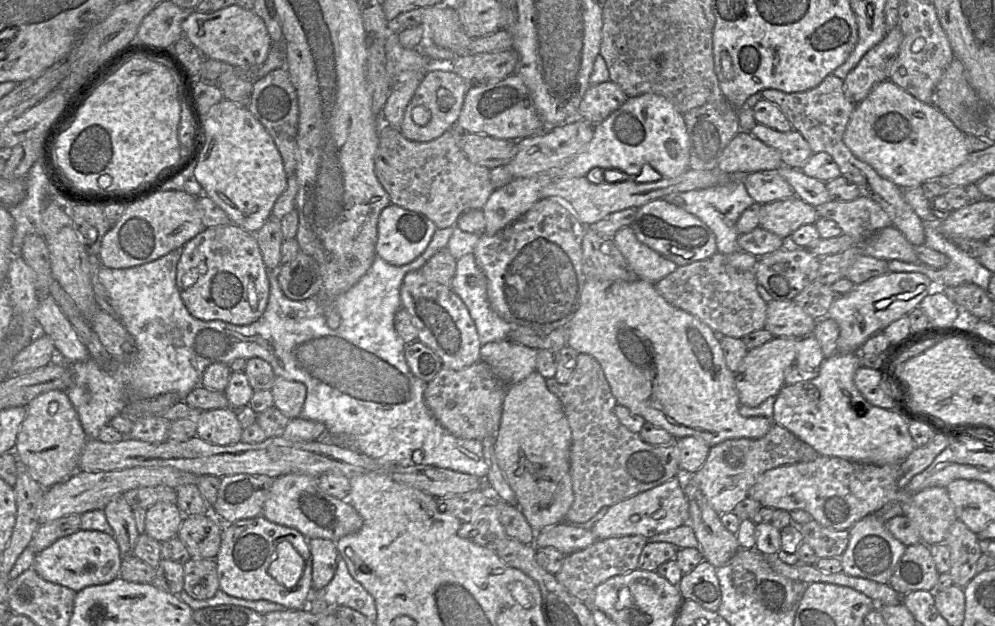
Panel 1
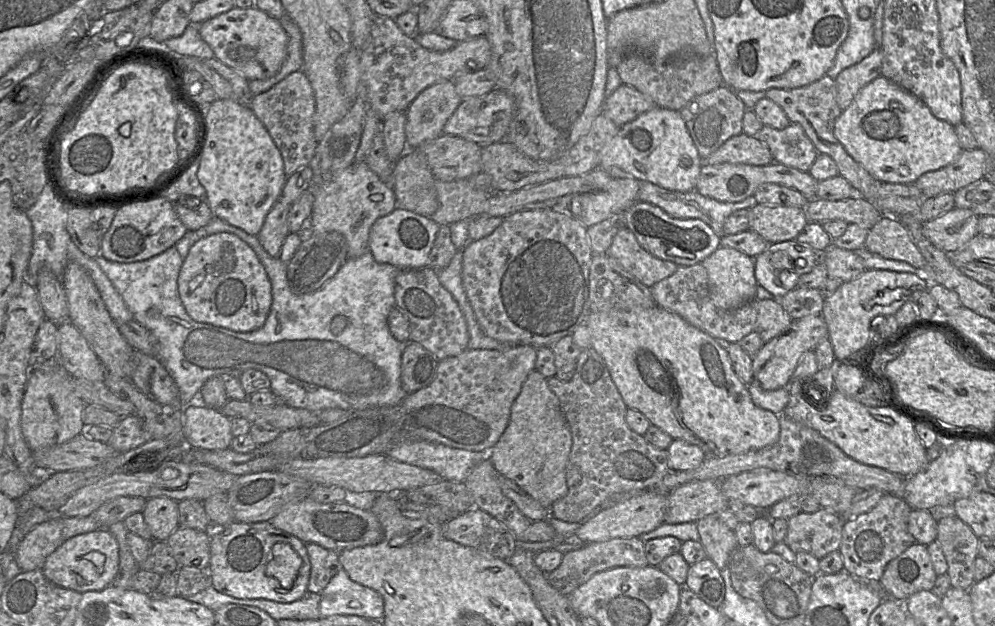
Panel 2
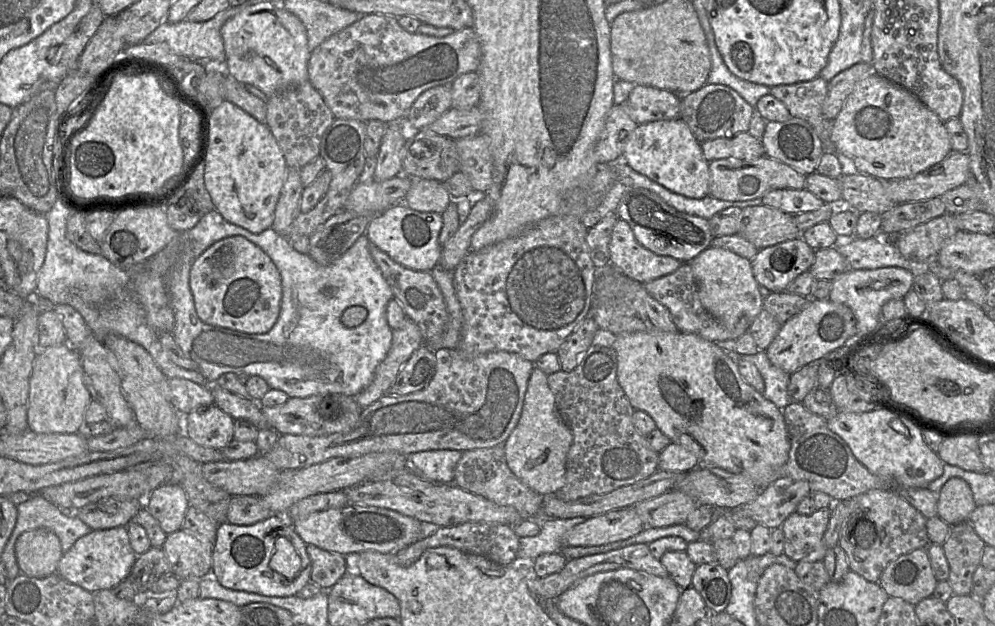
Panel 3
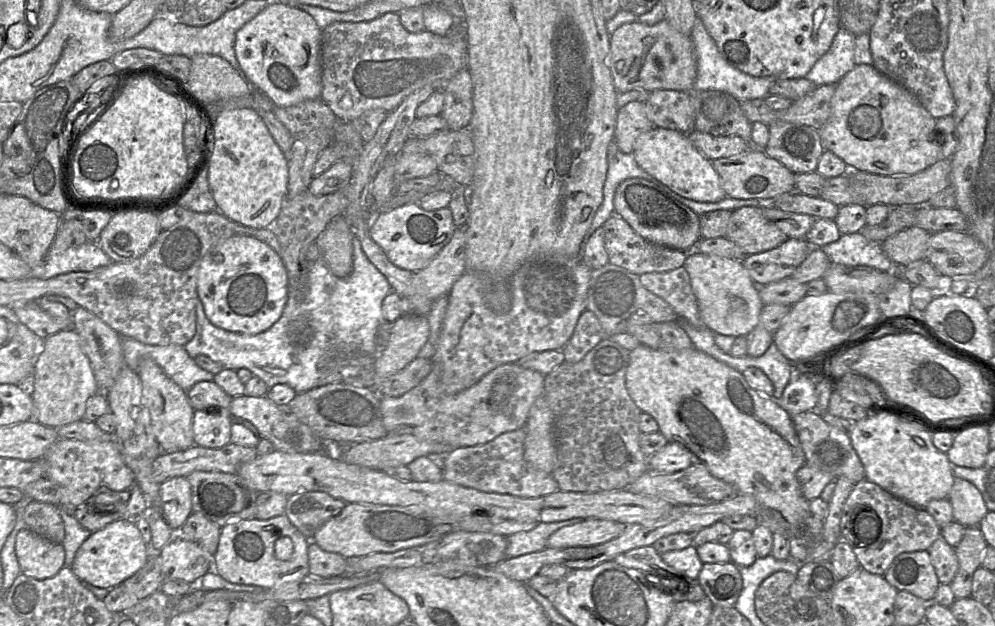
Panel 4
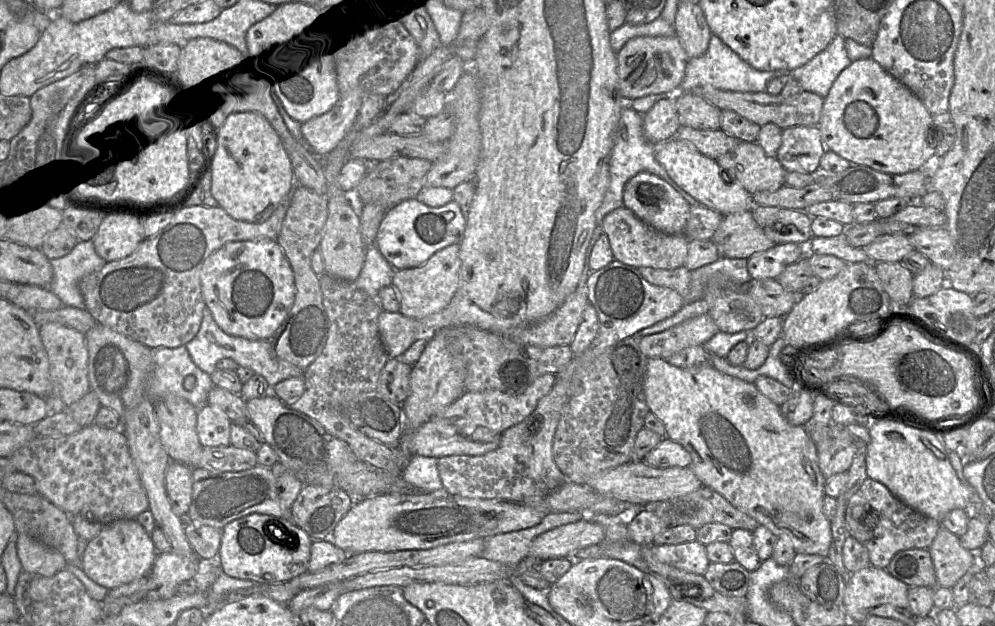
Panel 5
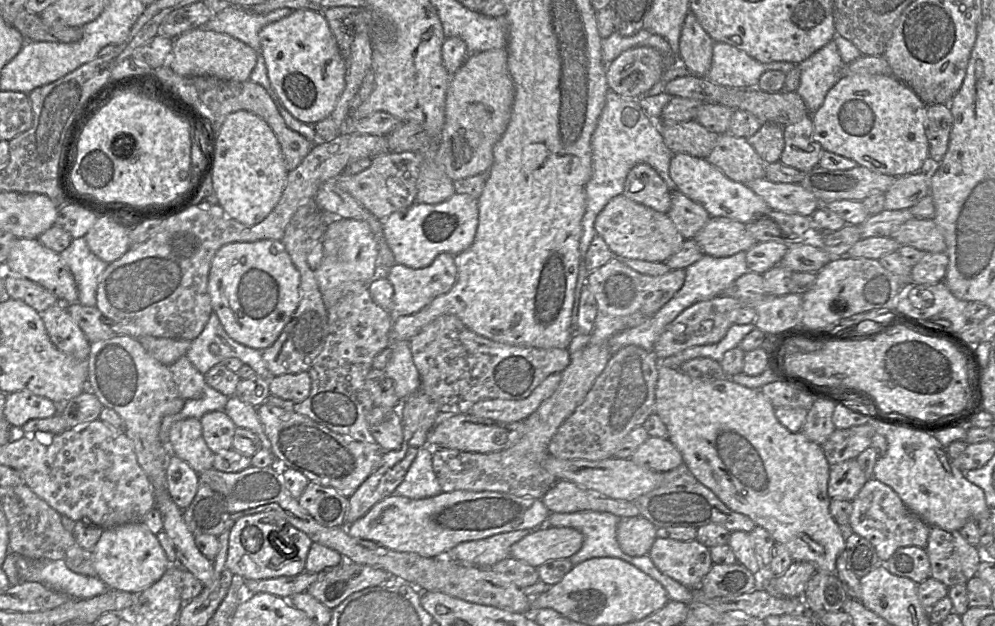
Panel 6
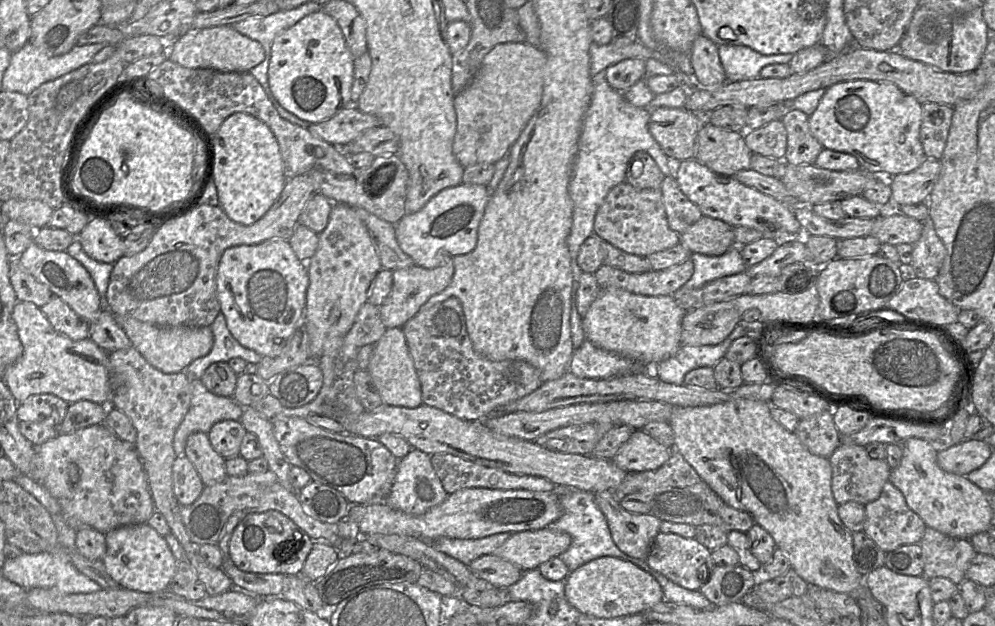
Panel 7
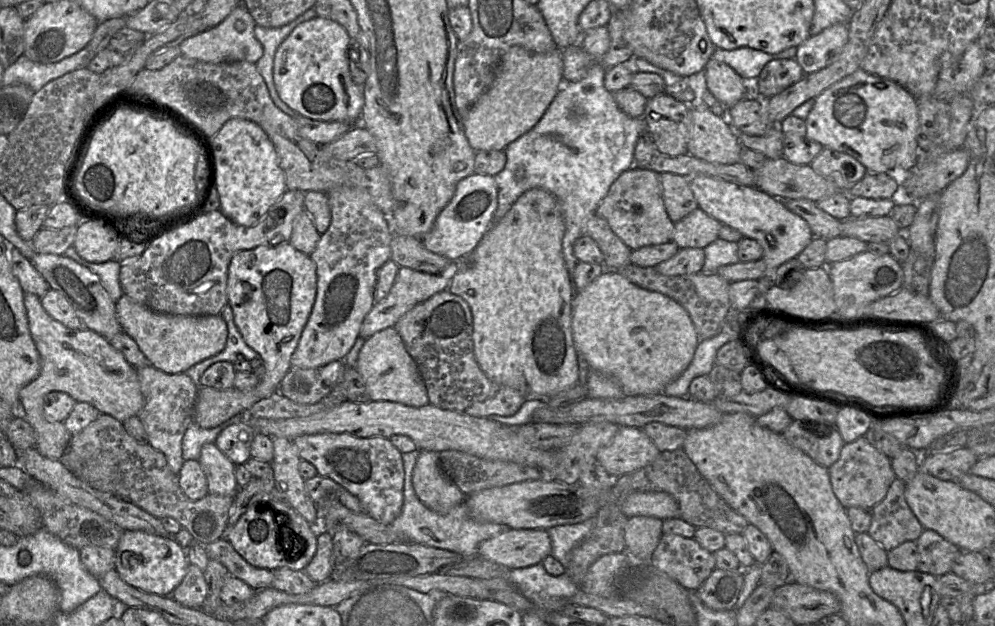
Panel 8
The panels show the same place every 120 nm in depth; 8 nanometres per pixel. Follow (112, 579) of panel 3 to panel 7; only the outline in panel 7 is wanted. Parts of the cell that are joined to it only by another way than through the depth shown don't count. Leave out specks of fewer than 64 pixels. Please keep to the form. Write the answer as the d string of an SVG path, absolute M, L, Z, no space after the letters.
M147 523L113 529L105 533L105 542L106 552L102 562L119 587L143 593L161 592L169 588L177 561L164 537Z

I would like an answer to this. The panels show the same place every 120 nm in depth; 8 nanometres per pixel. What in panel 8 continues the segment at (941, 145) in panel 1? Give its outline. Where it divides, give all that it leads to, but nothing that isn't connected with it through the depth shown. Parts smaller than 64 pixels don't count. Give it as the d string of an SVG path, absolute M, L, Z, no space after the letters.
M860 68L815 98L814 106L805 120L807 137L824 148L850 154L866 167L868 173L896 173L901 176L915 167L920 154L917 143L918 101L900 84Z

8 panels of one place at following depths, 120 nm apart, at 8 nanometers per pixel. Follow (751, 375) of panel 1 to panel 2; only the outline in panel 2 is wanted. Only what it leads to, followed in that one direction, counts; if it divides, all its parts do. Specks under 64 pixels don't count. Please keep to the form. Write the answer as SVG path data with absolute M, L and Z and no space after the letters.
M809 315L794 320L785 333L766 342L752 357L753 380L757 380L760 387L768 391L788 386L803 355L809 350L814 350L819 341L827 336L828 327L822 315Z

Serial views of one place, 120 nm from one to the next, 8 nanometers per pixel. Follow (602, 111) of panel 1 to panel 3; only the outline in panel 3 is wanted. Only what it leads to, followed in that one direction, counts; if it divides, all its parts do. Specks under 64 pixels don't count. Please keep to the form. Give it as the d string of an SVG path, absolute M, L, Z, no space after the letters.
M635 85L623 104L638 125L680 118L681 95L651 86Z

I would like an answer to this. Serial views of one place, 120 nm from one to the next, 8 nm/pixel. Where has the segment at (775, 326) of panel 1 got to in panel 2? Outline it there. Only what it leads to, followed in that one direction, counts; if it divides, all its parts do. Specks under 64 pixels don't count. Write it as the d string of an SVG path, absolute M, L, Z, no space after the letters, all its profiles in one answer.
M763 299L757 302L757 320L754 330L765 343L785 333L793 321L775 299Z

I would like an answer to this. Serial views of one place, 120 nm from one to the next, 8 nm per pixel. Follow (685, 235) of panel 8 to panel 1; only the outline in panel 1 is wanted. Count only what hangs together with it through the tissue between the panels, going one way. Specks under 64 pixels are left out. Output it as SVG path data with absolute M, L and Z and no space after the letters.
M793 196L784 200L778 200L762 205L759 226L768 230L788 243L789 237L801 226L815 224L819 216L816 208L806 203L798 196Z

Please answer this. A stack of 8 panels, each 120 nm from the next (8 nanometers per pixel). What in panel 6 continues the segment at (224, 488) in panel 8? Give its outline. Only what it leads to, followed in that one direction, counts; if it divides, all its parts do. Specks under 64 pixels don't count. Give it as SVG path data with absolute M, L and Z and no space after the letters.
M196 418L176 421L170 428L168 447L176 455L200 474L213 468L214 454L207 446L201 423Z

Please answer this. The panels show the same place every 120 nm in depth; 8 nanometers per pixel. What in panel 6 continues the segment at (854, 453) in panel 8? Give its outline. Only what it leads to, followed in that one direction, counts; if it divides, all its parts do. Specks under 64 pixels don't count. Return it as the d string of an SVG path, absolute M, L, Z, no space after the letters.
M856 459L831 465L828 481L828 495L831 499L852 501L868 481Z

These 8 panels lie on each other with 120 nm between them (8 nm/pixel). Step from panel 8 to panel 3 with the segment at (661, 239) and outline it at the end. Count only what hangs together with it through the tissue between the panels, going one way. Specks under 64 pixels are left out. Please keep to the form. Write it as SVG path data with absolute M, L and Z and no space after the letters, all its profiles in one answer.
M622 219L614 226L609 252L610 264L641 284L671 274L683 264L678 259L658 255L642 246L630 225Z

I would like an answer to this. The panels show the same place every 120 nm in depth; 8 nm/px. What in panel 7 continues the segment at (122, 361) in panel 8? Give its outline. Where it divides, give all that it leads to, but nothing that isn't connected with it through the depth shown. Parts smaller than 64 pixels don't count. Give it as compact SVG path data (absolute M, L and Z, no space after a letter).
M17 301L12 319L17 326L23 352L2 372L1 378L18 404L31 395L43 393L53 394L69 404L79 400L109 404L107 351L89 337L74 341L57 332L32 302Z

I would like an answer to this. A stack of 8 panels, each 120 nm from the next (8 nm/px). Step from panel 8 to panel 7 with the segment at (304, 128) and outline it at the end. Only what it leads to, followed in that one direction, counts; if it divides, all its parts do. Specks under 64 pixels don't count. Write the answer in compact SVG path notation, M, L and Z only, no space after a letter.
M346 107L327 120L310 124L308 131L314 137L340 147L378 126L380 122L374 115L363 113L355 107Z

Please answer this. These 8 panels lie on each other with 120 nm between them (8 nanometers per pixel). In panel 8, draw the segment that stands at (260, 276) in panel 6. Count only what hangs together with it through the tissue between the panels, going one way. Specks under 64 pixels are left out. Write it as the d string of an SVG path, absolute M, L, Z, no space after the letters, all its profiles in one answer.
M276 241L270 245L261 245L251 250L236 253L228 266L227 278L228 305L233 312L234 323L245 343L256 351L263 361L266 372L258 384L250 389L218 390L212 387L199 386L194 405L194 422L202 428L219 426L237 414L243 415L243 423L248 422L248 409L257 401L264 399L278 390L279 384L291 368L291 356L298 344L305 327L317 292L316 265L309 255L295 249L287 241Z

